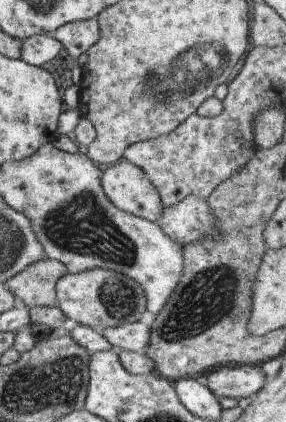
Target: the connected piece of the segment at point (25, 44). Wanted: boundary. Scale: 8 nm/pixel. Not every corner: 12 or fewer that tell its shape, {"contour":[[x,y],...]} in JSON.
{"contour":[[48,34],[21,41],[19,59],[39,67],[62,53]]}

